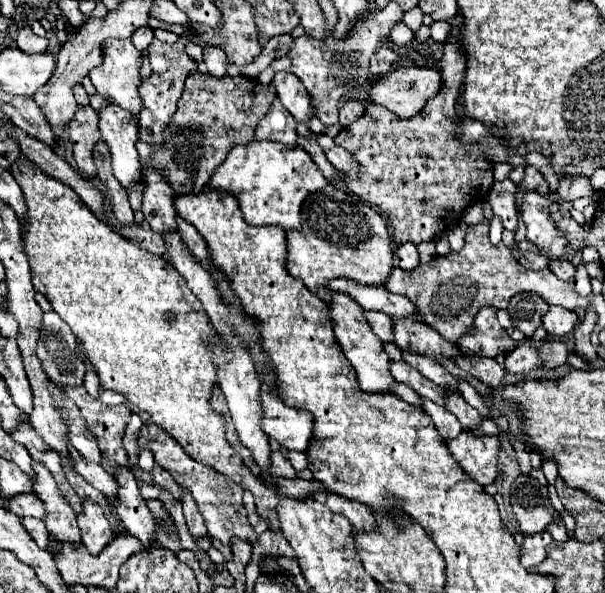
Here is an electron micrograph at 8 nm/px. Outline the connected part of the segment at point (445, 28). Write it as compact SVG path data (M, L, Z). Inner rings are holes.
M434 21L434 23L430 25L430 29L432 29L430 39L444 43L444 41L446 41L446 37L448 37L448 33L450 33L450 23L444 23L444 21Z

